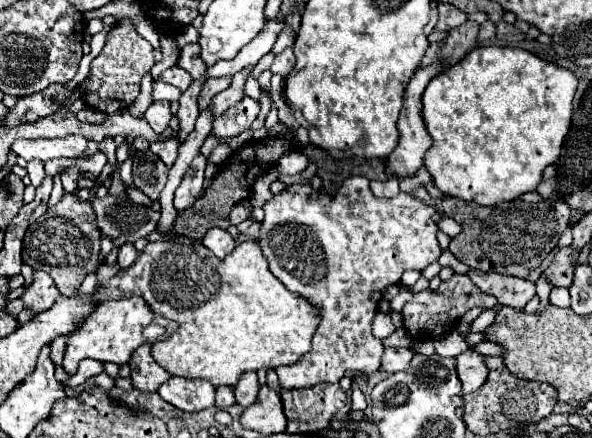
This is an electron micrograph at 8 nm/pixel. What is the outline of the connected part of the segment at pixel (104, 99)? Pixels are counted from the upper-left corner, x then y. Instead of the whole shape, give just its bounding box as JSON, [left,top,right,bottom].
[79,19,153,113]

